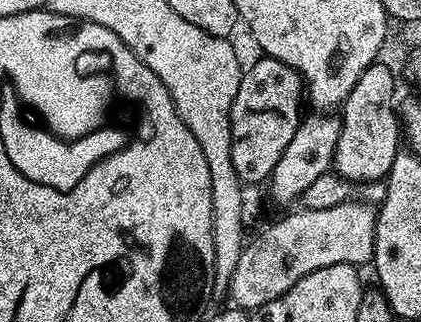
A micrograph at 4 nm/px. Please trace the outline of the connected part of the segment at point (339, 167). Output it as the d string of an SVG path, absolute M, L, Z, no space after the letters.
M375 63L359 75L355 87L351 87L351 95L347 95L344 105L339 110L341 130L339 131L339 143L335 147L332 168L338 177L354 183L362 181L385 181L391 171L391 163L395 163L395 155L402 148L403 130L399 120L399 109L393 105L393 92L397 89L397 81L393 73L382 63Z

